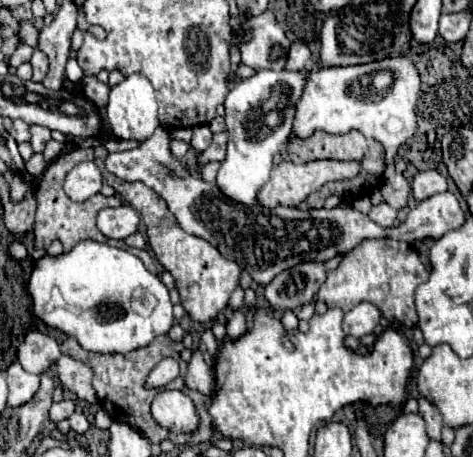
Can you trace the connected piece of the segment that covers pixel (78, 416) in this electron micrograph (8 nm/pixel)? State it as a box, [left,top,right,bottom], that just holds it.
[70,413,90,433]

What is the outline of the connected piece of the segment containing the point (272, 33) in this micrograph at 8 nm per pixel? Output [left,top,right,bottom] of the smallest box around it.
[240,11,290,71]

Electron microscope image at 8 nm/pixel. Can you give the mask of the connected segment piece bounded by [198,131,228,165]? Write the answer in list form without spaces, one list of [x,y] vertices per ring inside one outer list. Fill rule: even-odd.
[[[224,131],[216,133],[214,139],[212,139],[212,145],[204,153],[200,153],[200,157],[198,157],[200,165],[204,165],[208,161],[224,161],[224,157],[226,157],[226,139],[228,139],[228,133],[224,133]]]

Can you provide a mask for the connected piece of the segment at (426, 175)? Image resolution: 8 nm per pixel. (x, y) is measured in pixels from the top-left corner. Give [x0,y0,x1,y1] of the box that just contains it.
[412,171,446,201]

